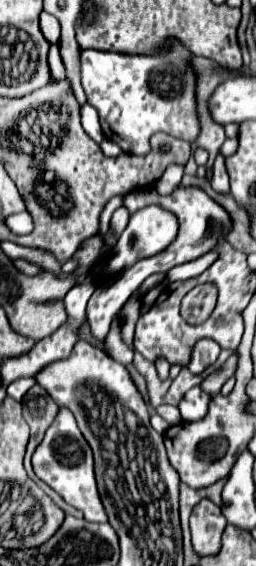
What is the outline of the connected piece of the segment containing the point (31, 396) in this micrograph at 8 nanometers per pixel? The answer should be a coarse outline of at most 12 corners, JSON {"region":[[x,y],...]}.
{"region":[[34,385],[22,399],[30,425],[24,467],[32,477],[30,457],[58,413],[48,391]]}

